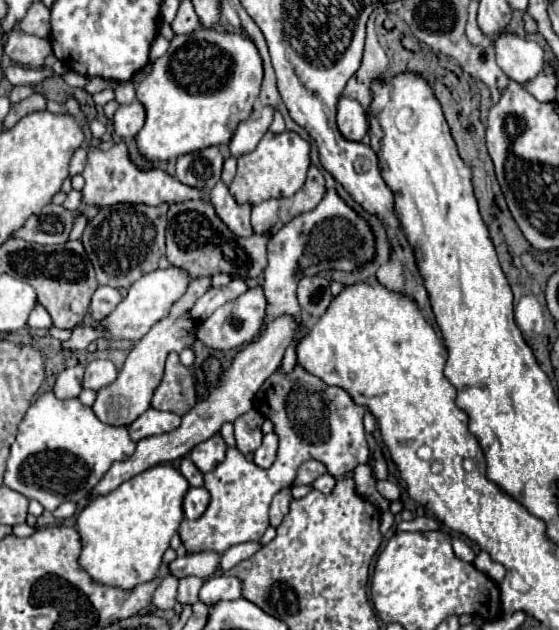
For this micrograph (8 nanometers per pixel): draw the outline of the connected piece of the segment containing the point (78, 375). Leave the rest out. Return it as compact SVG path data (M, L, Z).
M81 365L67 367L65 371L61 371L57 381L55 381L55 387L53 387L55 397L59 397L59 399L79 397L81 389L83 389L81 387L81 379L83 379L83 367Z

